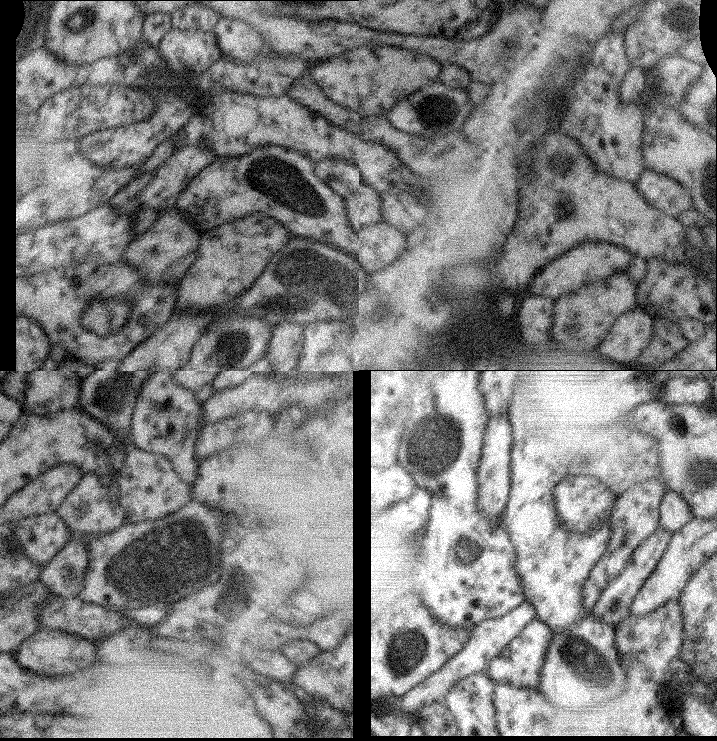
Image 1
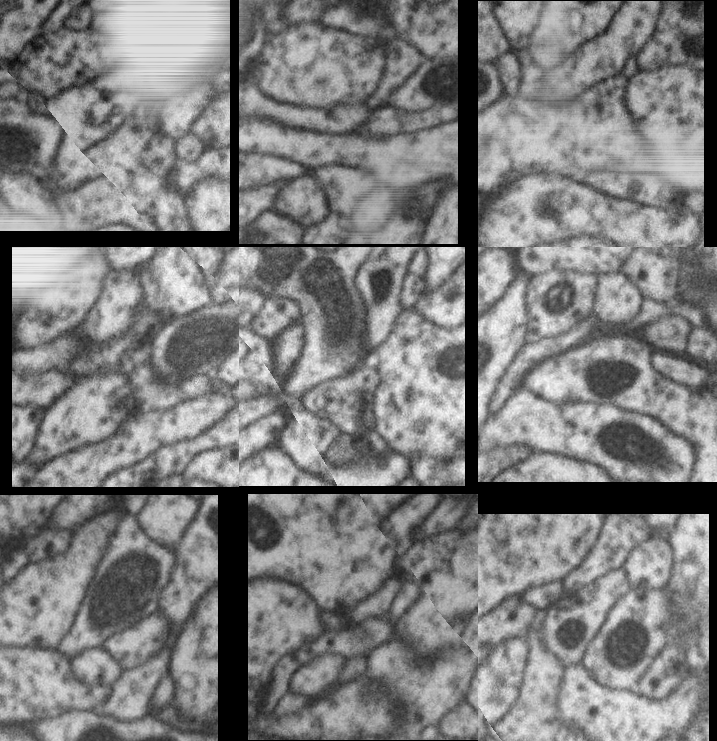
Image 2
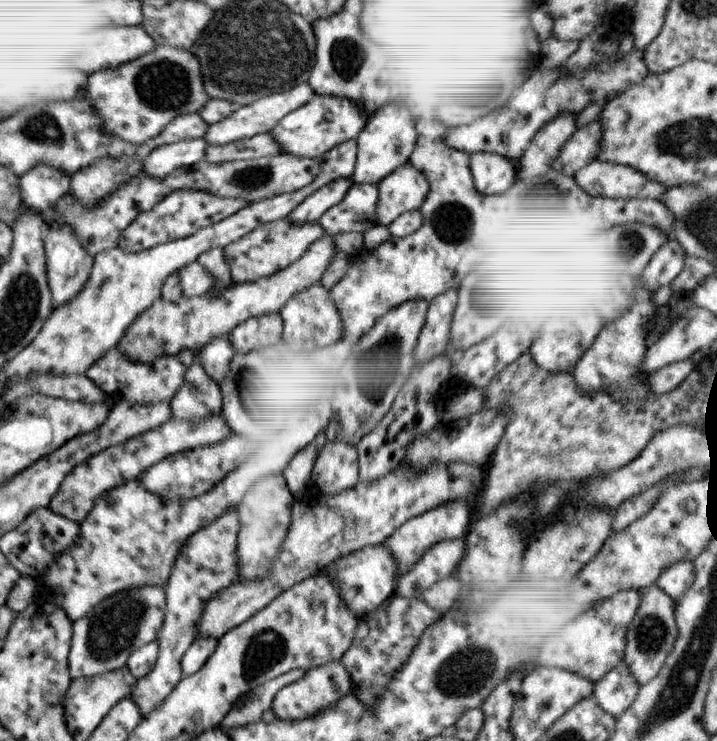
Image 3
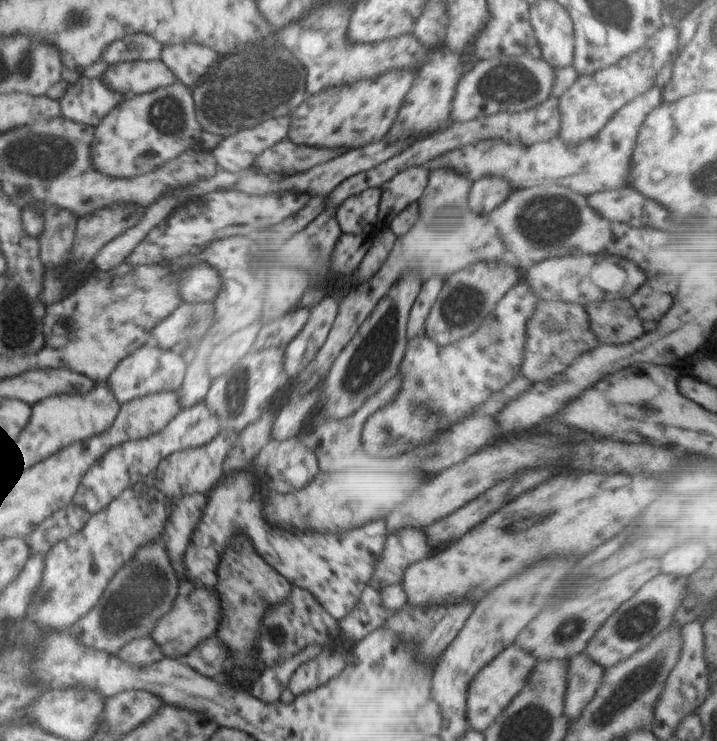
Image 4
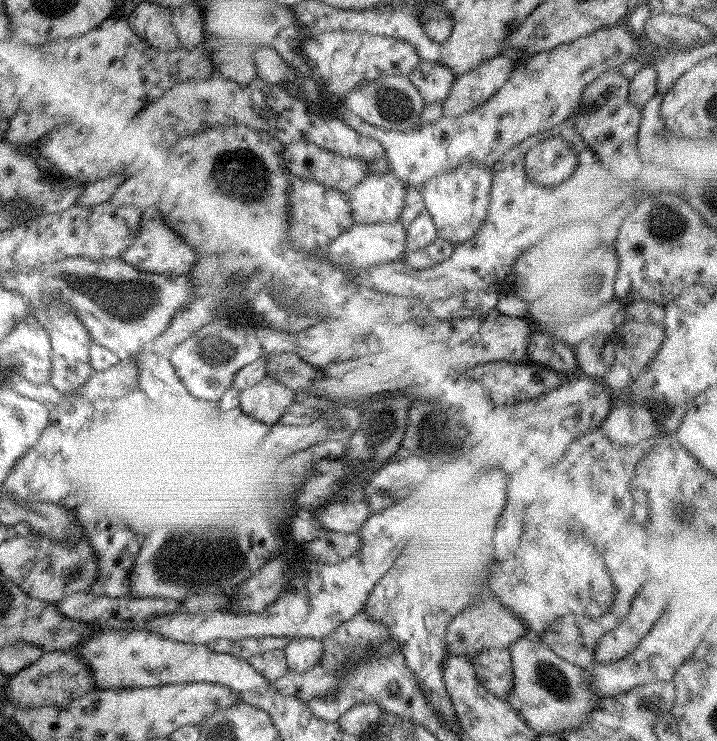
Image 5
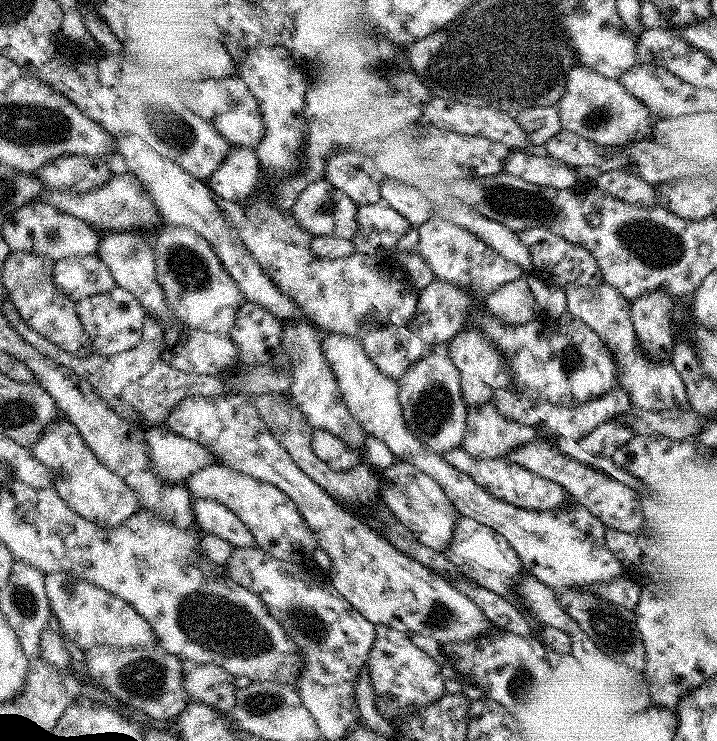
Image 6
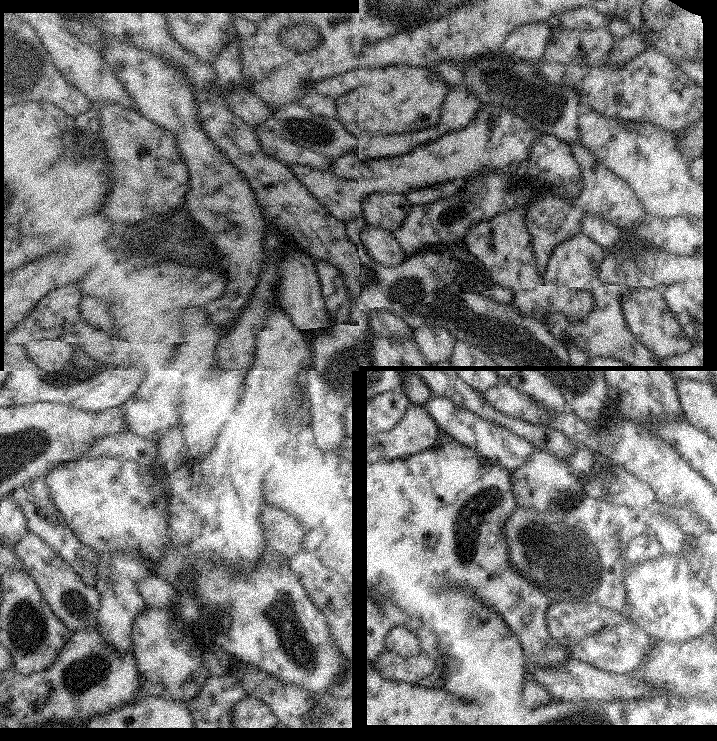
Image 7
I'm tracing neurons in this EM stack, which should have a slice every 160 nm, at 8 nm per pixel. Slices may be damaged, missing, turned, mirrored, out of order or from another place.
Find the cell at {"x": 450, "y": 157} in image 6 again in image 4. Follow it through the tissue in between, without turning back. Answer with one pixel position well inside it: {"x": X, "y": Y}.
{"x": 358, "y": 115}

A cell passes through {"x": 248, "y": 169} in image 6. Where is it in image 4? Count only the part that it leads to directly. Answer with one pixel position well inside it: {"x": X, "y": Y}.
{"x": 486, "y": 195}

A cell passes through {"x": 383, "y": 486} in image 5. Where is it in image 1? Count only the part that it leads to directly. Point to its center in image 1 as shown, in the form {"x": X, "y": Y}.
{"x": 399, "y": 523}

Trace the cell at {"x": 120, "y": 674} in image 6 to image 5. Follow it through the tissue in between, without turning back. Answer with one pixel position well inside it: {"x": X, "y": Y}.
{"x": 494, "y": 669}

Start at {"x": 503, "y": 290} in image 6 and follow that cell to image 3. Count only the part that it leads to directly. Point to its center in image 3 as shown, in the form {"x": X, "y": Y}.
{"x": 195, "y": 280}

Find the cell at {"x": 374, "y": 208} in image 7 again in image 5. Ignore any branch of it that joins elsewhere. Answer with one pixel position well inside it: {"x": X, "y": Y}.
{"x": 316, "y": 212}

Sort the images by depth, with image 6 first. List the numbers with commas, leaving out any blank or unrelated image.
6, 3, 4, 2, 7, 1, 5

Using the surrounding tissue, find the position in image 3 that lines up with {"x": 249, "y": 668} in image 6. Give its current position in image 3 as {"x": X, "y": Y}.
{"x": 457, "y": 709}

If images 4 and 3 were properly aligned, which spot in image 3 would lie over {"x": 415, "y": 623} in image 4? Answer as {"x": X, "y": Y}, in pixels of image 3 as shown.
{"x": 438, "y": 633}

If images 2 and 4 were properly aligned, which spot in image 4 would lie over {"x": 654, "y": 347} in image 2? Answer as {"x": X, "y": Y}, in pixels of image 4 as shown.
{"x": 677, "y": 379}

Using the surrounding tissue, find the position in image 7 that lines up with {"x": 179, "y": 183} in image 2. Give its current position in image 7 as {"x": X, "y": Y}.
{"x": 531, "y": 220}

